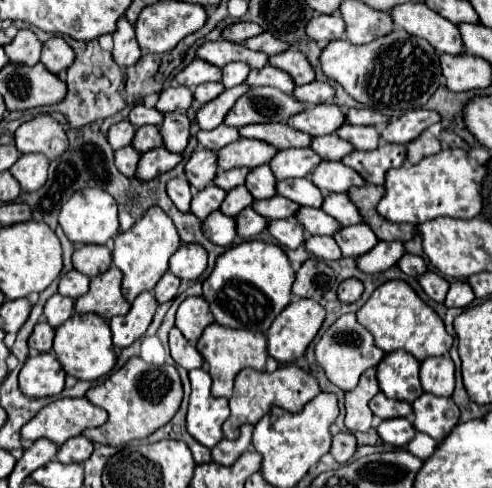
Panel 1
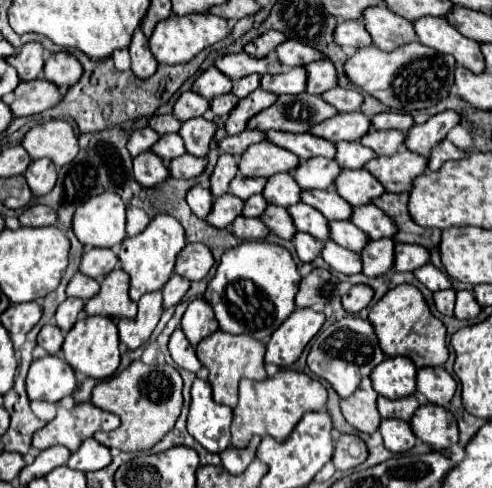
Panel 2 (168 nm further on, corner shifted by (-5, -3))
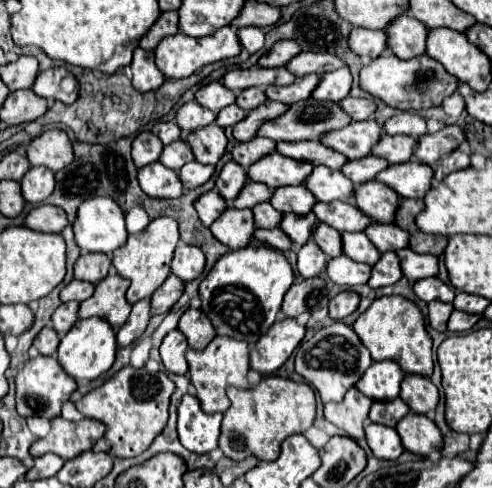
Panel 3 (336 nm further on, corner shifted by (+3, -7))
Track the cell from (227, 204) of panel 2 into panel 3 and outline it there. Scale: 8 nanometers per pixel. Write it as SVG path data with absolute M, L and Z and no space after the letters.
M228 207L222 211L220 219L216 219L210 225L212 235L228 245L230 249L240 249L246 247L252 241L252 231L254 231L254 217L252 211L240 211L236 207Z

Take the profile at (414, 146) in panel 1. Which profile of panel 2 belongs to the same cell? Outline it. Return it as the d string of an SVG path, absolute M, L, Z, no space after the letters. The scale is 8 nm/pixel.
M448 139L440 145L436 145L432 149L432 155L428 159L428 169L430 171L438 171L446 161L456 161L456 159L464 159L466 151L460 151L454 143L450 143Z

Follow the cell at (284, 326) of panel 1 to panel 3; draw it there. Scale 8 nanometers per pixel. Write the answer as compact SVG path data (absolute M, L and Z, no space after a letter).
M280 319L270 331L256 343L256 353L250 357L250 367L262 375L270 375L280 369L292 351L300 345L306 335L306 327L296 319Z

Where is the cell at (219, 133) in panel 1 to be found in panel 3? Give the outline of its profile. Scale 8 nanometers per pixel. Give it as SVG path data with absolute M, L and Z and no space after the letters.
M256 137L256 139L250 139L248 143L236 143L232 149L232 159L240 163L244 169L248 169L254 161L272 153L274 149L276 149L276 143L272 139Z

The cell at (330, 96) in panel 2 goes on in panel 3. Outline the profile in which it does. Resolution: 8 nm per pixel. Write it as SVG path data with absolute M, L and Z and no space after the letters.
M344 97L340 101L340 107L344 107L344 113L352 117L352 121L362 121L372 117L376 103L372 99L354 99L354 97Z

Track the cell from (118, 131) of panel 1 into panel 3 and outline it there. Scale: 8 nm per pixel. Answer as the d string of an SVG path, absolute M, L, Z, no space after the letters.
M142 131L136 135L136 139L132 141L132 159L136 163L136 167L144 167L148 163L158 161L160 153L162 153L162 141L150 133L150 131Z

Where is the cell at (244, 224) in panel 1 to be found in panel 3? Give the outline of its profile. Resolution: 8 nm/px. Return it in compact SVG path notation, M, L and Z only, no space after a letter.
M314 213L308 215L284 215L284 219L280 221L280 229L292 239L294 247L302 247L310 237L312 237L312 229L318 223L318 219L314 217Z

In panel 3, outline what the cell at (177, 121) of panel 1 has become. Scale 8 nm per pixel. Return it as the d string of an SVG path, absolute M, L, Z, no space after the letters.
M210 123L208 127L200 127L200 131L188 133L184 141L192 147L194 159L204 165L216 165L216 161L224 155L228 143L224 129L218 127L216 123Z

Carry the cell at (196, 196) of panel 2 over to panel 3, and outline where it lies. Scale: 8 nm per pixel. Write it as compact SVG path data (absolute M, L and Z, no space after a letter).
M208 191L204 195L200 195L200 199L196 199L196 211L200 221L210 227L212 221L226 209L226 201L216 193L216 191Z

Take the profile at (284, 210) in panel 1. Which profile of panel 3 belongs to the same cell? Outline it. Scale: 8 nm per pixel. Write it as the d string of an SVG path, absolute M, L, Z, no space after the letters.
M318 223L316 231L312 233L314 243L328 255L328 257L336 257L342 253L342 239L340 233L332 227L328 227L326 223Z

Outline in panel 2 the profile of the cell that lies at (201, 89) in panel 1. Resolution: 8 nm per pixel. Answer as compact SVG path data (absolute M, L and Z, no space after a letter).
M228 93L228 95L220 95L220 97L212 99L210 105L212 105L212 111L214 111L218 117L222 117L222 115L230 115L230 111L238 105L238 101L240 101L240 99L236 99L236 95Z

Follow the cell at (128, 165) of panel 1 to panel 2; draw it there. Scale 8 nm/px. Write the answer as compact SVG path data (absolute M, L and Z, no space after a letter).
M146 151L144 155L134 157L134 175L140 185L154 187L154 185L162 183L164 179L168 179L170 171L168 171L166 161L162 161L152 151Z

